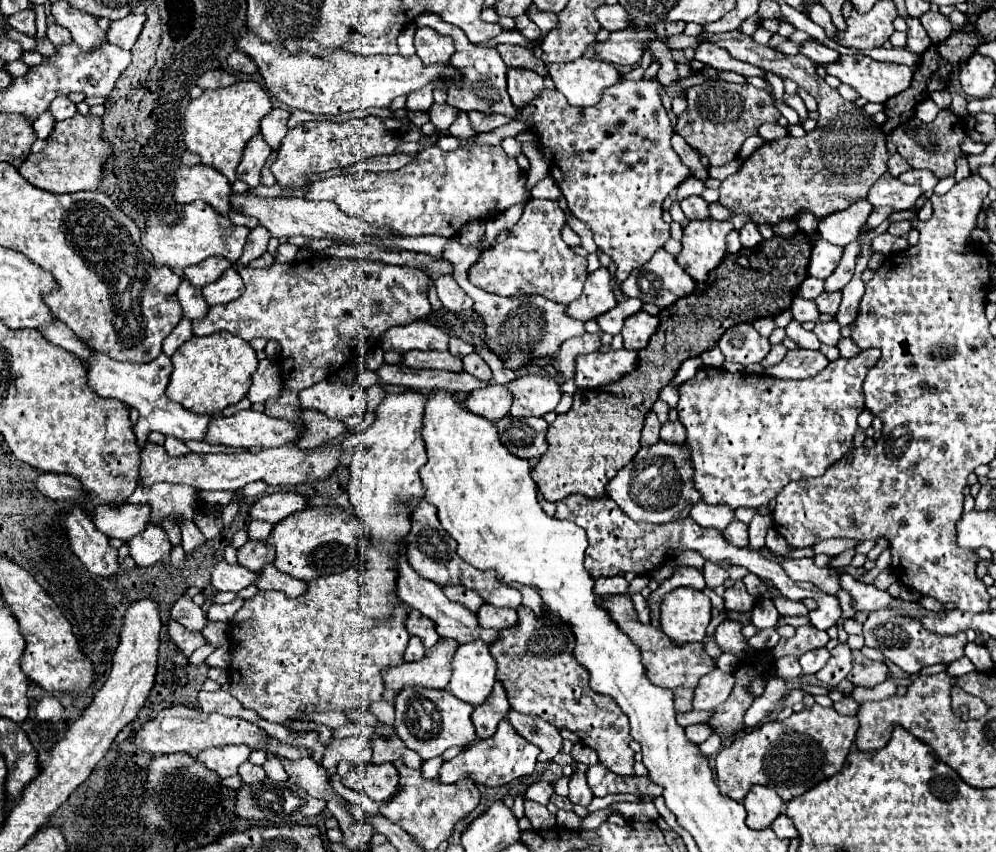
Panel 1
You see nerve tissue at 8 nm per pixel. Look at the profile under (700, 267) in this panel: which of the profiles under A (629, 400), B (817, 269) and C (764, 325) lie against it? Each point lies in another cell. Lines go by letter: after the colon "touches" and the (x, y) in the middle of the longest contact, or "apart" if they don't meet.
A: touches (707, 277)
B: apart
C: apart

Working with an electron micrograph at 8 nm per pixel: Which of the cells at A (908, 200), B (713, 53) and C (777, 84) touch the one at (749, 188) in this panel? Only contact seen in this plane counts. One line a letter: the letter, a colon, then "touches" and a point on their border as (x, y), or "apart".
A: touches (873, 184)
B: touches (736, 58)
C: touches (775, 74)

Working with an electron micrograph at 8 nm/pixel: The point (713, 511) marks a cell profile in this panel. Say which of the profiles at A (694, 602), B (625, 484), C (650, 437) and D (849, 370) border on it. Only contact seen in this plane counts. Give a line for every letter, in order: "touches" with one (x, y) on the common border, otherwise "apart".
A: apart
B: touches (692, 506)
C: apart
D: touches (717, 504)

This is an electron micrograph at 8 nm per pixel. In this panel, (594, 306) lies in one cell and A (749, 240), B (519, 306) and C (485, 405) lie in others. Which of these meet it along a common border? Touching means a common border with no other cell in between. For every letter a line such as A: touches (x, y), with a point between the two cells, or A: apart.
A: apart
B: touches (572, 316)
C: apart

